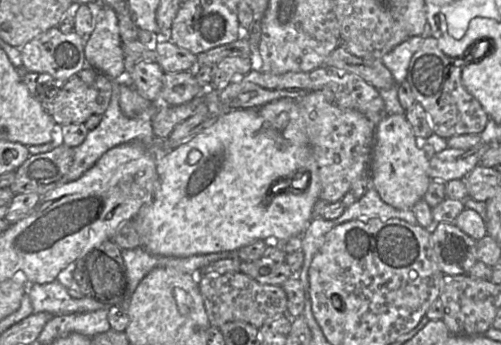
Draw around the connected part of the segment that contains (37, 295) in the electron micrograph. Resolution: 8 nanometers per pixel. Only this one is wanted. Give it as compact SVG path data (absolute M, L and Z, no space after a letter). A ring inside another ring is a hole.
M58 280L45 284L30 284L27 293L31 300L33 313L47 312L58 316L97 310L109 311L112 307L92 297L73 298Z

